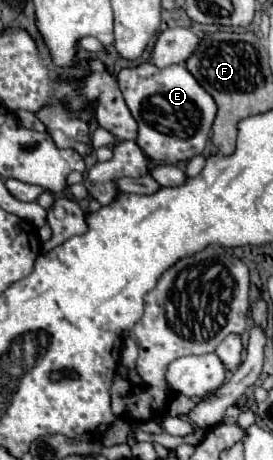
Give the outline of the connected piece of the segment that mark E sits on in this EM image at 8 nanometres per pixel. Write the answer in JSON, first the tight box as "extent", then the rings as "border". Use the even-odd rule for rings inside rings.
{"extent":[117,62,217,164],"border":[[[143,62],[133,68],[123,68],[117,80],[125,102],[139,124],[137,144],[151,160],[157,164],[179,164],[205,150],[217,104],[183,64],[161,70],[151,62]]]}

